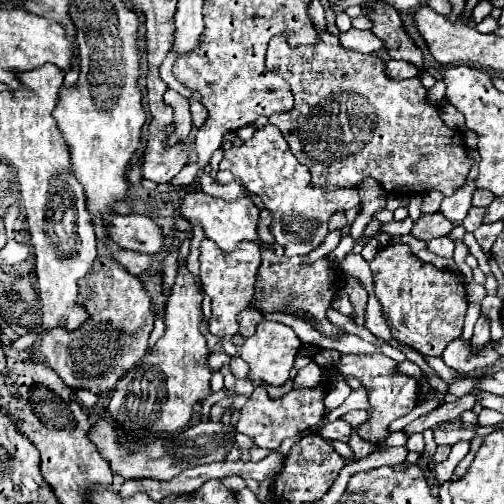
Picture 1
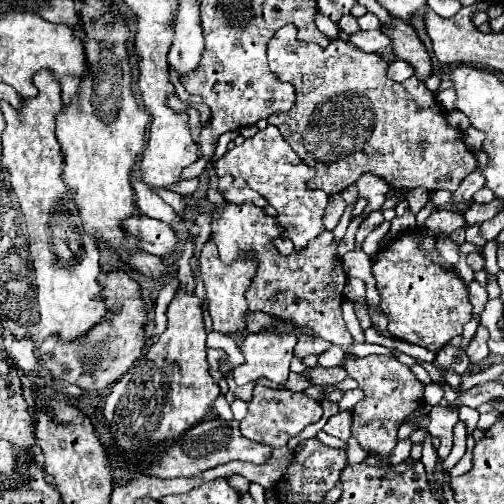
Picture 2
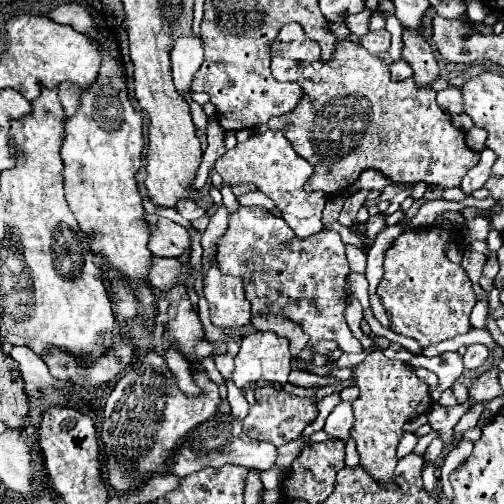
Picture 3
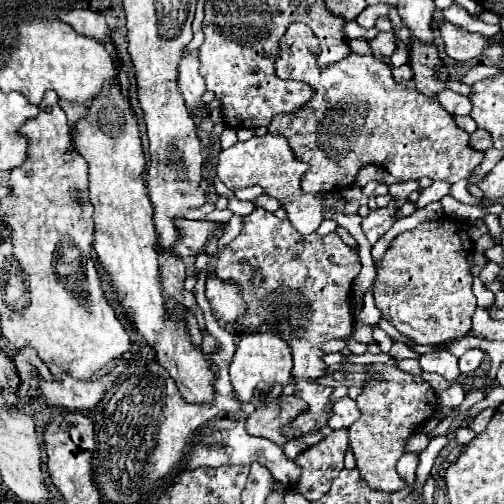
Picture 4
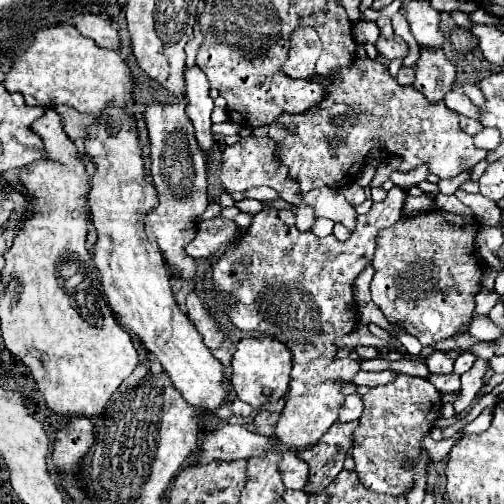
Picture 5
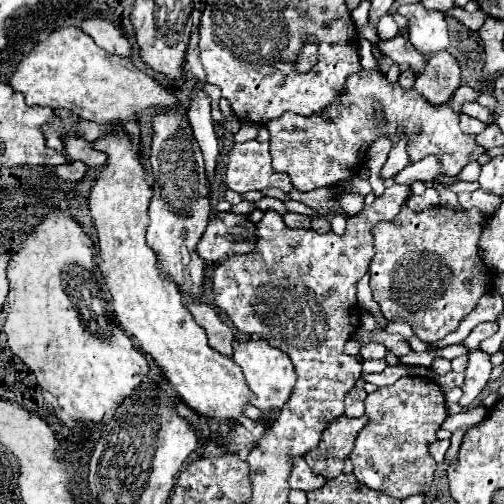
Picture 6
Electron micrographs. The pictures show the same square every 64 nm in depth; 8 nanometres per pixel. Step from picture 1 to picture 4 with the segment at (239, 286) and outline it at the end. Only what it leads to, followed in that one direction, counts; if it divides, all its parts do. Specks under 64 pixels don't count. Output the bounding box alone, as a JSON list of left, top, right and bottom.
[206,272,246,322]

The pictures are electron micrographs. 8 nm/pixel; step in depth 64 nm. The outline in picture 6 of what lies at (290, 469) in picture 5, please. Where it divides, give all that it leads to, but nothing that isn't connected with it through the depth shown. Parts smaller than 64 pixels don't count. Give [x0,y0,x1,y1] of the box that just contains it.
[288,456,326,492]

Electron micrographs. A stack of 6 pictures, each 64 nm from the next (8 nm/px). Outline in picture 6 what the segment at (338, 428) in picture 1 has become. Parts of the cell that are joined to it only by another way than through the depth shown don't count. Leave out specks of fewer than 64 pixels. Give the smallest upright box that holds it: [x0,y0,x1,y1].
[344,388,366,418]

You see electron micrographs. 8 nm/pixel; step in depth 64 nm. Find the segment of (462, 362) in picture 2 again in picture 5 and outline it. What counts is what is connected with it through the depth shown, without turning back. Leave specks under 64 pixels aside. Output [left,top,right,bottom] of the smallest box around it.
[424,352,454,374]

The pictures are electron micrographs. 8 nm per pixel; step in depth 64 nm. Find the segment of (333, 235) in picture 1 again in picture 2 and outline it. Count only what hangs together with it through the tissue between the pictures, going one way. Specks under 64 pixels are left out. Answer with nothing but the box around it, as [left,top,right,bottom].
[332,208,352,242]

